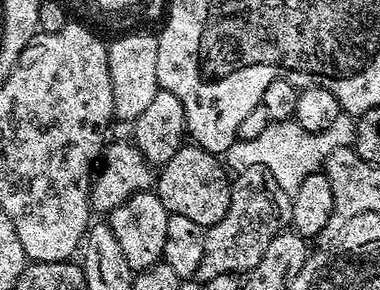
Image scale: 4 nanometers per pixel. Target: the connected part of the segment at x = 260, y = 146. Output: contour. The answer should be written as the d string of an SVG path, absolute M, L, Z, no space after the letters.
M341 114L330 127L321 132L306 130L292 118L278 120L268 124L266 130L258 134L258 138L236 139L222 154L222 159L232 174L250 170L250 166L266 166L266 170L270 170L270 174L278 178L278 186L291 194L298 186L302 186L302 178L325 167L326 161L335 153L332 152L335 148L347 149L355 141L356 133L357 121L348 114Z

